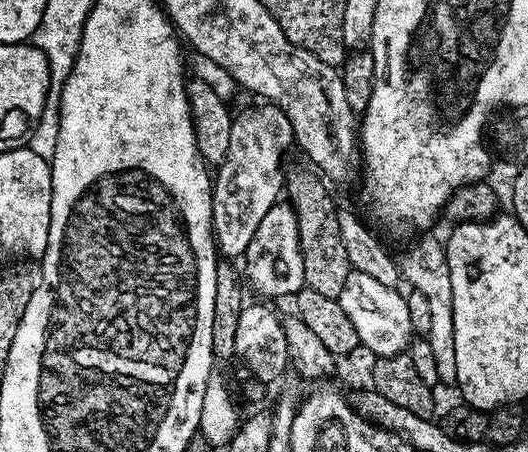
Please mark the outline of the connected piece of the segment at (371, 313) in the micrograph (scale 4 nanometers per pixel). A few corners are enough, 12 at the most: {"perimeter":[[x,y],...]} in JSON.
{"perimeter":[[350,271],[340,294],[360,347],[399,356],[414,331],[397,288]]}

